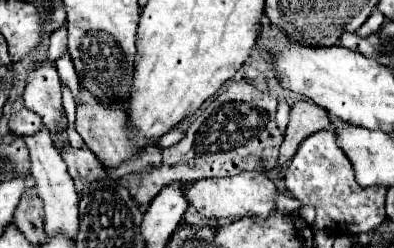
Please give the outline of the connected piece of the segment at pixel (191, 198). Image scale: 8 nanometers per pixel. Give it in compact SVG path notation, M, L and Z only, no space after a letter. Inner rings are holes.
M245 171L229 179L201 179L185 187L189 209L185 221L198 227L210 225L215 219L241 219L243 217L269 217L275 209L275 197L279 189L267 175Z

